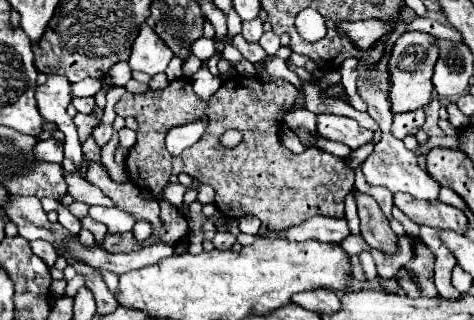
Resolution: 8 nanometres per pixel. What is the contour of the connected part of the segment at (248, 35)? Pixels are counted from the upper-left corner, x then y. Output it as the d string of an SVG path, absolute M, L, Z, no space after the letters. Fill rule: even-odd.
M259 18L251 20L251 22L243 22L243 32L241 34L249 42L259 42L259 38L263 36L263 22Z

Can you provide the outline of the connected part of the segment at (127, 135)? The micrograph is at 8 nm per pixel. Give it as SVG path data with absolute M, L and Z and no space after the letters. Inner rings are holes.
M121 128L121 130L119 130L119 144L121 144L125 150L133 148L135 142L137 142L137 134L135 134L133 130L129 130L129 128Z

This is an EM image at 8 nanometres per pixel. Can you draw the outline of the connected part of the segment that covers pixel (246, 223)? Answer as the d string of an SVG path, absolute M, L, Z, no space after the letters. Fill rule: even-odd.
M242 216L237 219L239 223L239 229L245 234L256 234L260 229L261 222L254 216Z

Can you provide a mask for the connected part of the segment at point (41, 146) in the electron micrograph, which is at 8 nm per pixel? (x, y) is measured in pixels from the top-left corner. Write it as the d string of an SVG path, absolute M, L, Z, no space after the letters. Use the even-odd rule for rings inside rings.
M39 140L35 146L33 146L33 156L35 160L41 160L41 162L57 162L61 164L63 162L63 146L61 142L57 140Z

